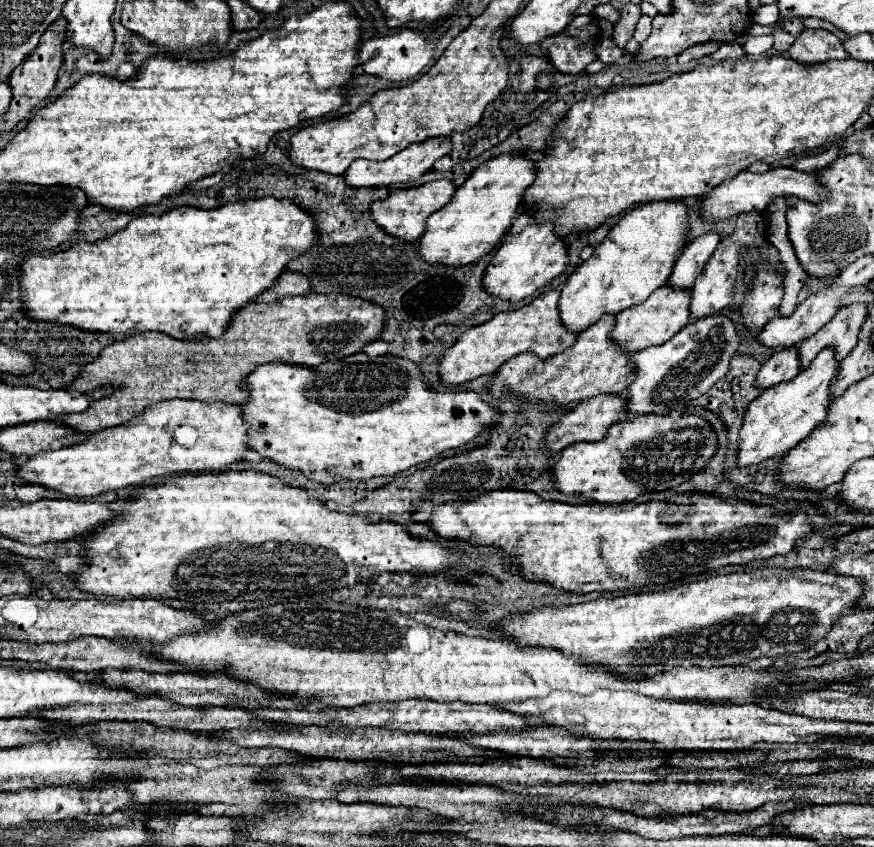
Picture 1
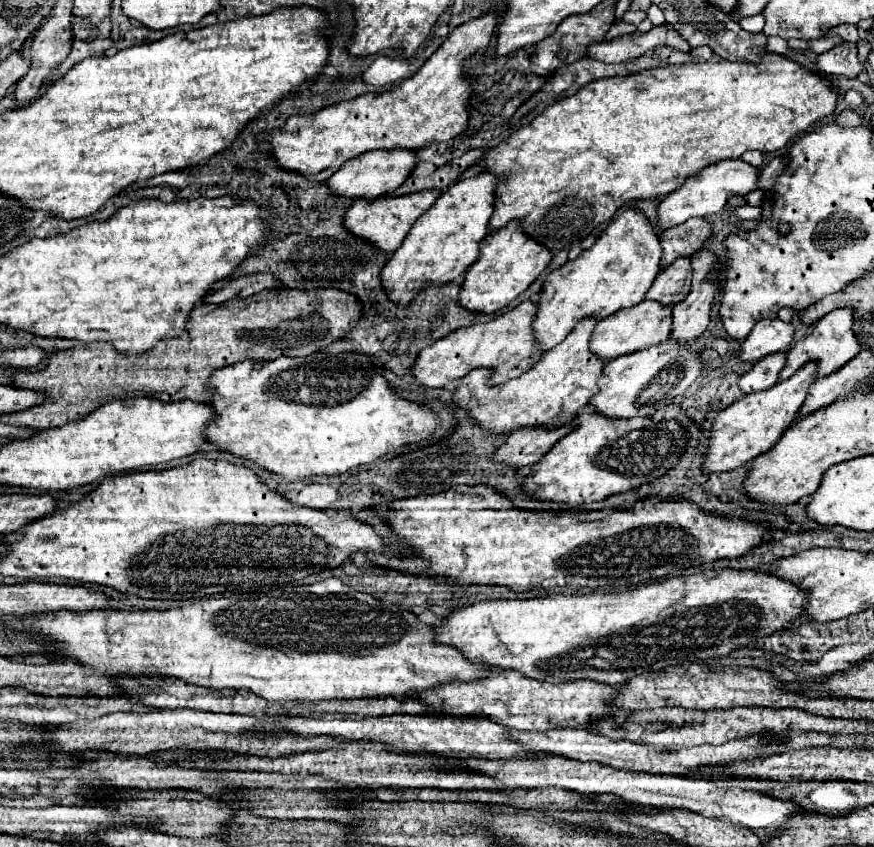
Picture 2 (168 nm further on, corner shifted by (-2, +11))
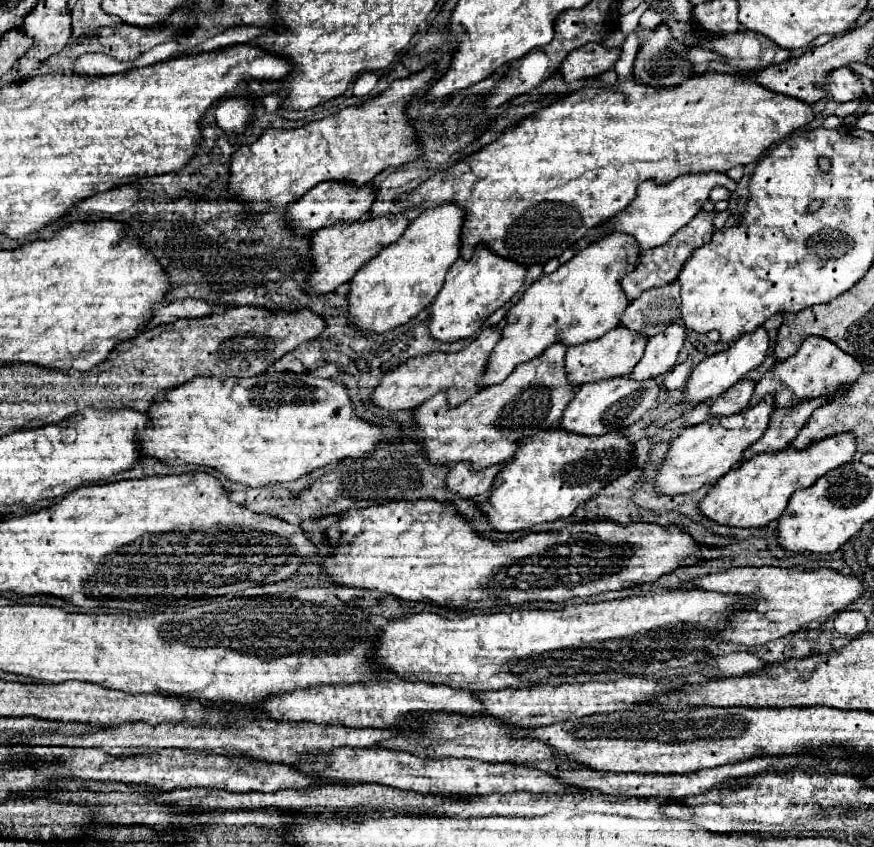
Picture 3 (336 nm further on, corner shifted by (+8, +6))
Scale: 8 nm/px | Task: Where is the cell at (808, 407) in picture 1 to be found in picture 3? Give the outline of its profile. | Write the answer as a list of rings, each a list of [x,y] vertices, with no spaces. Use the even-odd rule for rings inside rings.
[[[765,396],[757,406],[747,408],[741,414],[729,418],[709,418],[697,426],[685,428],[669,444],[669,450],[663,462],[659,464],[655,476],[655,492],[665,496],[691,494],[705,484],[717,482],[733,466],[737,466],[741,454],[761,438],[761,434],[767,430],[771,414],[773,414],[773,400]]]

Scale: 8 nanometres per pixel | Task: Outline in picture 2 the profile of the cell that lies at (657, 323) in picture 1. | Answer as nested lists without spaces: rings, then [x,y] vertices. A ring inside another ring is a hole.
[[[641,301],[631,309],[621,309],[615,315],[601,319],[591,335],[591,351],[601,355],[605,361],[611,361],[619,355],[633,353],[635,349],[645,349],[659,345],[671,337],[673,325],[673,305],[663,305],[659,301]]]

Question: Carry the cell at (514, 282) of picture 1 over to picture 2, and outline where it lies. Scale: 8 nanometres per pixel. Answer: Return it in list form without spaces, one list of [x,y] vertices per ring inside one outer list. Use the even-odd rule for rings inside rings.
[[[511,221],[497,233],[489,233],[483,239],[481,253],[477,261],[467,269],[467,277],[461,283],[459,303],[471,311],[493,313],[517,299],[549,267],[551,259],[553,253],[529,237],[523,231],[521,221]]]

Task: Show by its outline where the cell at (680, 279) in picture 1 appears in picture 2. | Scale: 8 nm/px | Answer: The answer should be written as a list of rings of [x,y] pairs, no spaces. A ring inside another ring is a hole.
[[[677,257],[667,269],[663,269],[647,291],[647,299],[661,301],[663,305],[675,305],[687,297],[691,289],[691,257]]]

